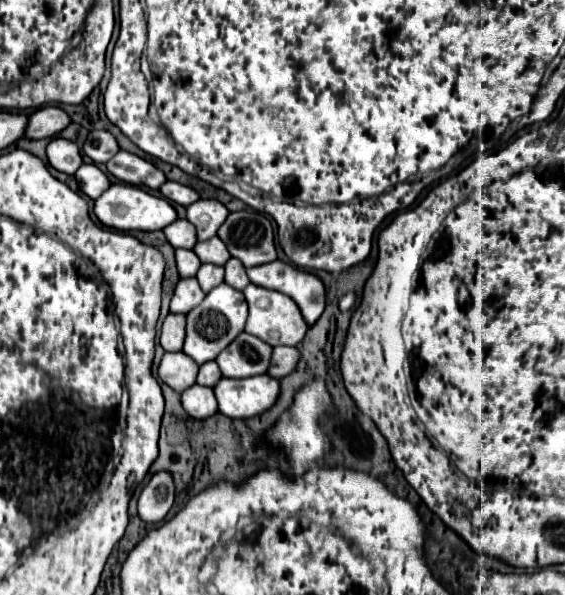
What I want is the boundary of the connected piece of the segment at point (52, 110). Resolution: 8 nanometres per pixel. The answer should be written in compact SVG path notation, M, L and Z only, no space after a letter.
M57 106L39 108L27 120L25 138L35 138L35 140L37 138L51 138L51 136L59 134L69 122L71 122L69 116Z

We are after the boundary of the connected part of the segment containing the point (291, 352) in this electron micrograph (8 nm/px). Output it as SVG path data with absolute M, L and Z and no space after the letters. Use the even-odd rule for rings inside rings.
M275 346L273 348L273 356L271 356L271 366L269 366L267 374L279 380L279 378L287 376L295 368L297 360L299 360L299 350L297 348Z

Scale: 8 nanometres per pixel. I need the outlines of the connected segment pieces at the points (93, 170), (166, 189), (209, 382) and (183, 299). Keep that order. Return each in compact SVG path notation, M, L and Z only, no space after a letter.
M81 164L75 172L75 178L79 182L79 188L89 198L99 198L109 188L109 178L95 166L95 164Z
M167 180L167 182L159 188L159 192L161 192L167 200L177 202L177 204L181 204L181 206L189 206L189 204L193 204L195 200L199 200L199 194L197 194L193 188L183 186L183 184L179 184L179 182L169 182L169 180Z
M205 362L201 368L199 368L199 376L197 376L197 384L201 386L215 386L221 378L221 370L215 362Z
M183 278L175 286L175 294L171 298L171 312L187 314L191 308L195 308L205 298L205 292L201 290L197 278Z

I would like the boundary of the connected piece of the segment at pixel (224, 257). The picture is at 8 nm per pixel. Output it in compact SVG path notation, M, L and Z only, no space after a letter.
M213 236L207 242L197 242L193 252L199 256L201 262L211 262L211 264L219 264L219 266L223 266L231 258L231 254L227 252L223 240L217 238L217 236Z

